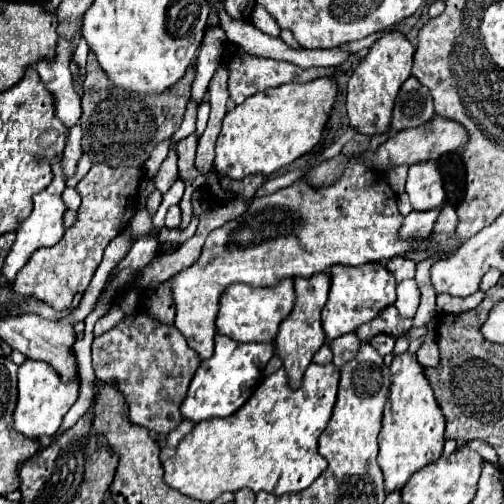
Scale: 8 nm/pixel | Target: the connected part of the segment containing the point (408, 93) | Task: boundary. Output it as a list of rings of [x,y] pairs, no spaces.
[[[410,76],[398,92],[396,106],[392,112],[392,126],[394,130],[412,128],[418,124],[428,122],[434,116],[432,96],[426,86],[418,82],[418,78]]]

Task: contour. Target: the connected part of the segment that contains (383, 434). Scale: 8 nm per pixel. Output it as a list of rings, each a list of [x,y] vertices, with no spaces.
[[[404,352],[402,356],[394,356],[390,370],[392,384],[382,414],[382,428],[378,434],[378,464],[384,472],[386,494],[402,490],[408,478],[414,472],[422,470],[428,462],[438,460],[444,448],[444,416],[438,408],[428,380],[424,378],[424,368],[418,364],[416,356],[408,352]]]

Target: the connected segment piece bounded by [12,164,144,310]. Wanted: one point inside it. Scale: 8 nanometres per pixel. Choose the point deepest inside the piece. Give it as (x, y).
(109, 195)

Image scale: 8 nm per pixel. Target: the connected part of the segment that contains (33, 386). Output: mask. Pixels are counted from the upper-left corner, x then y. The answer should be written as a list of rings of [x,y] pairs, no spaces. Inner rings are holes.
[[[26,360],[18,368],[18,402],[12,414],[14,430],[32,440],[50,438],[60,428],[64,414],[70,410],[76,398],[78,398],[78,382],[66,384],[60,380],[60,376],[50,364],[38,360]]]

